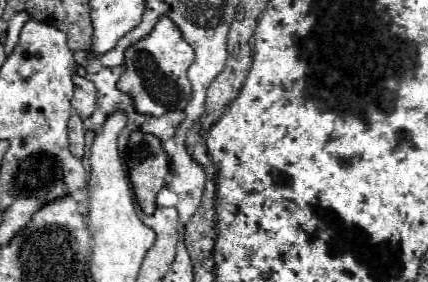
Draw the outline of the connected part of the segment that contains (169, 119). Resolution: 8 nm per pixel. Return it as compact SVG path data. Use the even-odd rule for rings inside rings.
M165 112L163 116L159 118L149 118L143 126L141 126L141 132L147 132L147 134L155 134L159 140L169 140L177 126L185 120L185 112Z

